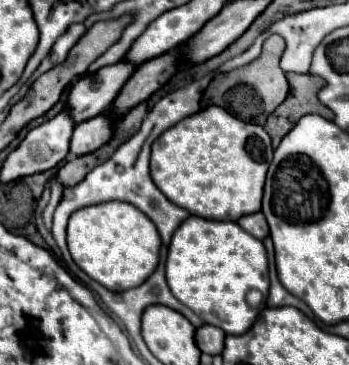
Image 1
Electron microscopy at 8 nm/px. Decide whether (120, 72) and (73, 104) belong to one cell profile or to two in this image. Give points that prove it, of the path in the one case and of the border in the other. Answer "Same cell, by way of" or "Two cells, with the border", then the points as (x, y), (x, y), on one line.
Same cell, by way of (92, 96)

